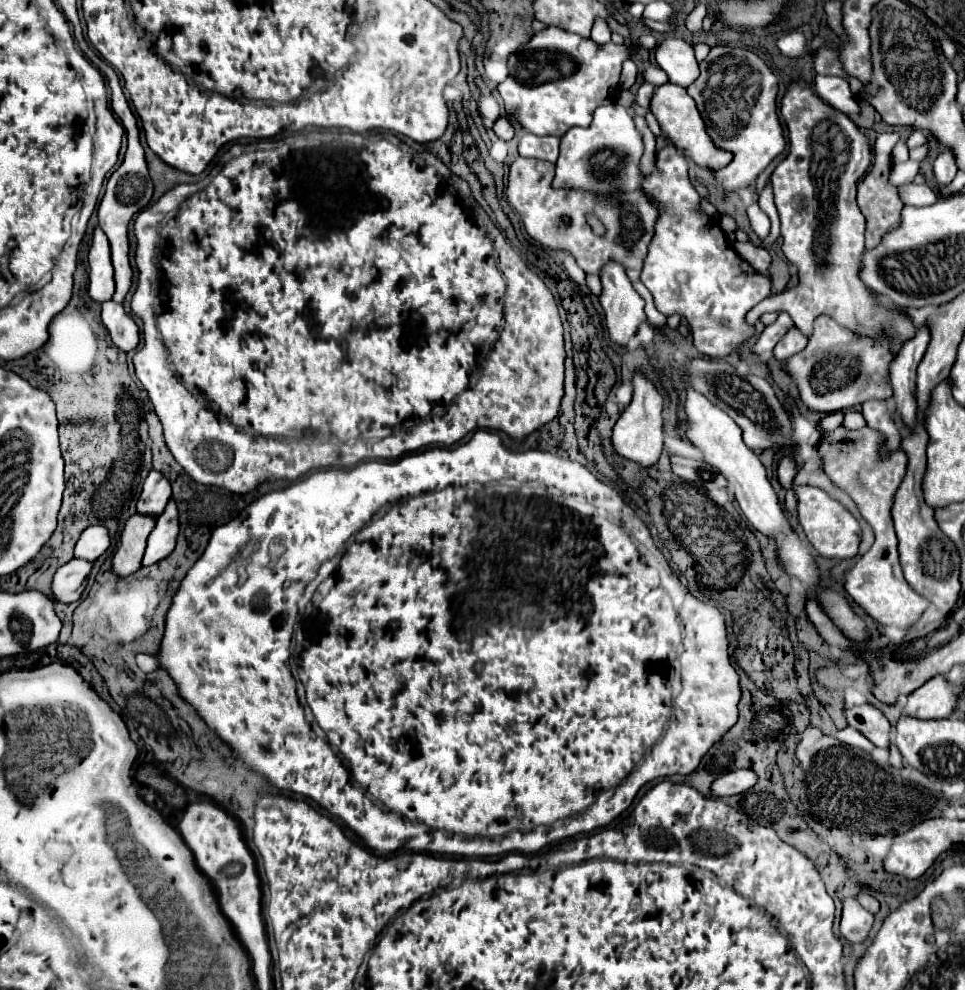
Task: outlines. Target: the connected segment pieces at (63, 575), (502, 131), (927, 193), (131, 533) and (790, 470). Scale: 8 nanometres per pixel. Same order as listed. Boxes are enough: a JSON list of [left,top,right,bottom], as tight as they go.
[[51,559,93,603],[493,117,515,141],[899,183,937,205],[113,515,155,577],[777,457,797,489]]

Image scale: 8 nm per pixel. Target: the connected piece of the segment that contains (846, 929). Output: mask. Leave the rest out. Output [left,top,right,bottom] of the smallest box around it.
[841,897,873,943]

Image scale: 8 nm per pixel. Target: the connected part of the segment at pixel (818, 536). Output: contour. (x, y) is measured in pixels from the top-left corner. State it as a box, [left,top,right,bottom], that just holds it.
[797,485,861,559]

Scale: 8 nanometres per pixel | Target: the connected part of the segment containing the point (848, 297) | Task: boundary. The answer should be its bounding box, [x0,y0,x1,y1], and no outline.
[746,81,917,357]

